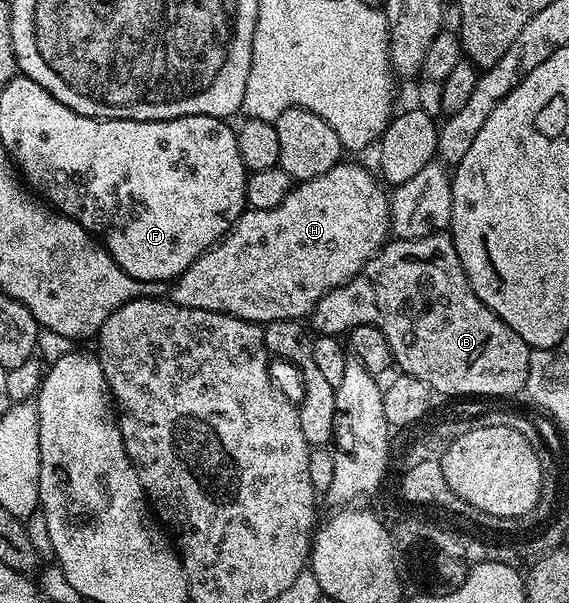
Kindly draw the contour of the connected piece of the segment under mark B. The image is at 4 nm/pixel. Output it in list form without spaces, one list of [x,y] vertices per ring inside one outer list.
[[[448,231],[409,241],[389,240],[364,264],[357,277],[318,299],[310,314],[311,321],[311,328],[326,337],[347,334],[359,325],[378,327],[386,335],[386,343],[390,343],[395,368],[405,377],[422,379],[436,395],[468,397],[473,393],[476,397],[508,397],[521,392],[528,378],[530,346],[478,299]]]

